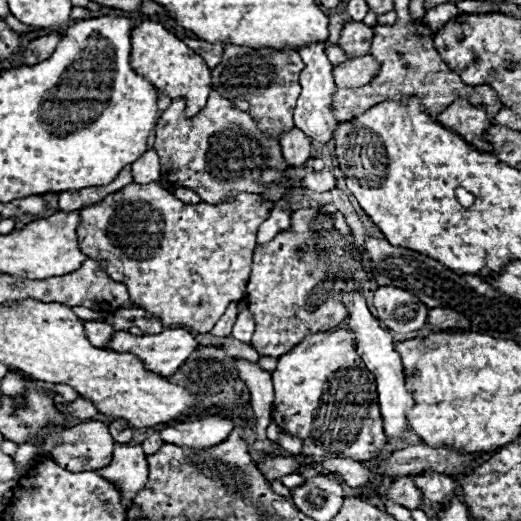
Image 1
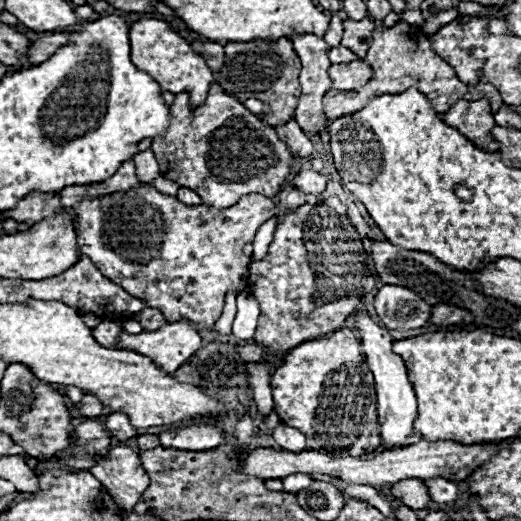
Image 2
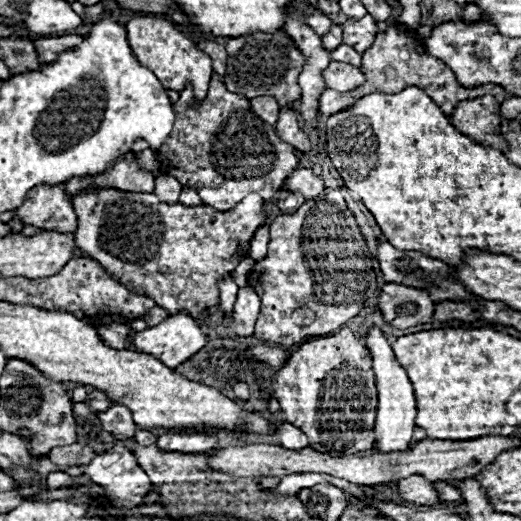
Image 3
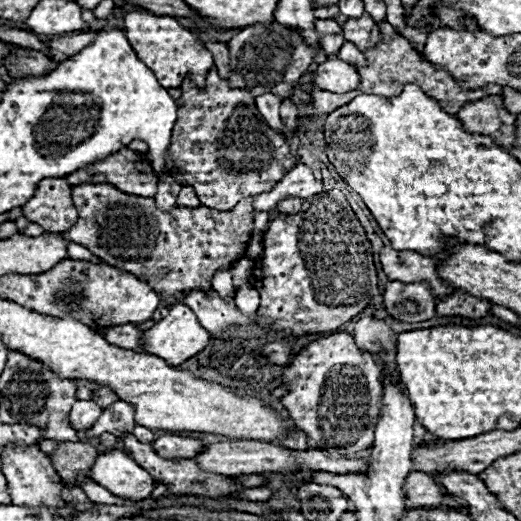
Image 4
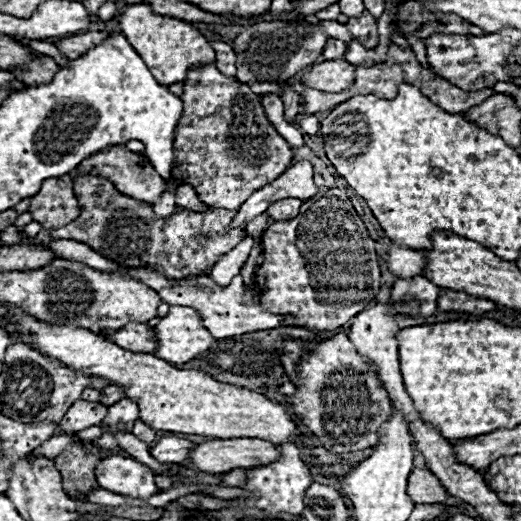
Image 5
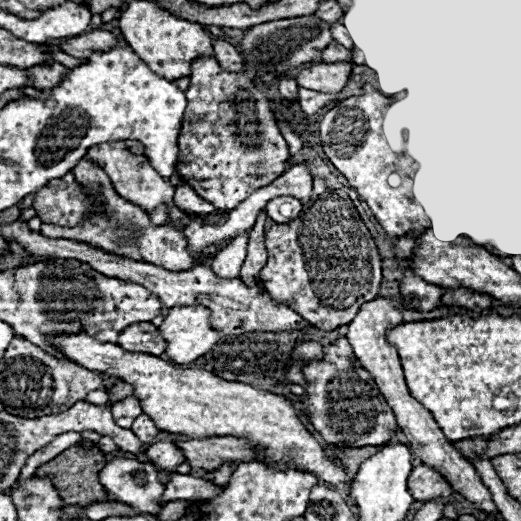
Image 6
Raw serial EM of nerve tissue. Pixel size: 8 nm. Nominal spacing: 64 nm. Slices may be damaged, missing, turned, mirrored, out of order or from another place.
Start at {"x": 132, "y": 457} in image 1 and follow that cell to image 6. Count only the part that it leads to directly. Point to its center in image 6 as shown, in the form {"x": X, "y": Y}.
{"x": 136, "y": 484}

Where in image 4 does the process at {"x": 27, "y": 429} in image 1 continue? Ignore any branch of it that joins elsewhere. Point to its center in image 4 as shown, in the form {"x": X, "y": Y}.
{"x": 30, "y": 394}

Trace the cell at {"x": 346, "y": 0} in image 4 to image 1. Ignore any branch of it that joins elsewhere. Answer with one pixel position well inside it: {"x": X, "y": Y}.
{"x": 357, "y": 9}

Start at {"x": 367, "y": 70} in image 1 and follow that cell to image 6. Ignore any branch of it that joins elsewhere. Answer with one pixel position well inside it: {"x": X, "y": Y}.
{"x": 329, "y": 78}

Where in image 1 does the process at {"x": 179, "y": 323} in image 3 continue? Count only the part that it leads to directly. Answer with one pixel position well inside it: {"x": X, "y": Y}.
{"x": 164, "y": 354}

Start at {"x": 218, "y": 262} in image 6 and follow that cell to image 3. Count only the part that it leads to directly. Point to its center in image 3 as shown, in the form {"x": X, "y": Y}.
{"x": 228, "y": 290}

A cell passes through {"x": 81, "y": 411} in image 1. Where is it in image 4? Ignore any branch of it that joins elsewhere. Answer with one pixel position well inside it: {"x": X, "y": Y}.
{"x": 105, "y": 397}

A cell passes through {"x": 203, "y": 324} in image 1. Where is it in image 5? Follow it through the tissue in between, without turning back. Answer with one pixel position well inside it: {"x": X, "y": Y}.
{"x": 125, "y": 230}

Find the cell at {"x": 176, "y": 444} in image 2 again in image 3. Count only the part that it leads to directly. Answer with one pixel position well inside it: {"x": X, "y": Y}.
{"x": 187, "y": 443}

